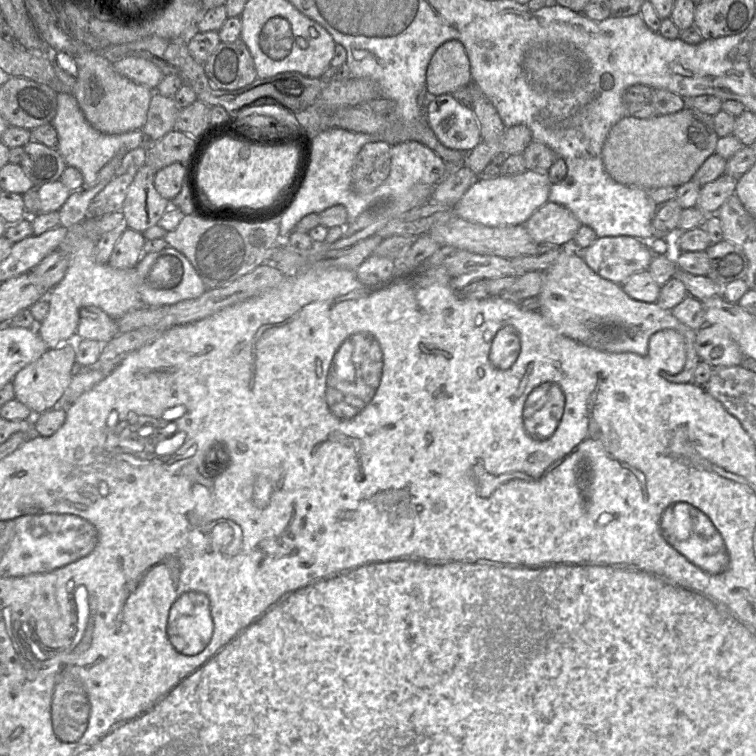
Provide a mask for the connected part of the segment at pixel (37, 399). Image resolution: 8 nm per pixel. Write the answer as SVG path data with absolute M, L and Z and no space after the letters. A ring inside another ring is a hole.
M75 342L48 349L39 359L21 369L13 378L15 399L32 411L32 417L57 407L71 382L71 368L76 362Z

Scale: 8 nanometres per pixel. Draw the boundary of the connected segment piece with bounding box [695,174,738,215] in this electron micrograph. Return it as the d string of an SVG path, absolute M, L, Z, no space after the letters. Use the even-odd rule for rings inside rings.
M723 174L701 187L697 204L704 214L716 214L721 205L736 192L737 178Z

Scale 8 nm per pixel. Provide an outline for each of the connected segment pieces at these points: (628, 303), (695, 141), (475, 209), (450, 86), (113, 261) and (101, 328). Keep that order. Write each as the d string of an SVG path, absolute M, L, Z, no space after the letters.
M574 241L561 247L556 260L542 271L538 298L539 312L544 319L561 334L586 346L610 353L632 352L640 356L649 354L649 339L654 333L665 329L676 330L685 340L686 363L676 375L664 370L659 370L659 374L673 383L692 382L700 362L695 350L696 331L680 322L671 310L660 307L657 302L635 300L625 293L622 285L598 275L587 265Z
M685 107L672 114L657 114L648 119L626 115L610 129L603 145L602 160L607 173L622 185L648 191L667 186L677 188L688 183L705 160L716 152L718 139L713 116L691 107Z
M533 170L491 179L479 178L453 205L454 211L459 218L490 227L524 224L538 208L548 202L551 185L547 172Z
M448 40L438 47L427 68L428 95L452 94L471 82L470 62L465 46L458 40Z
M125 229L112 251L108 264L118 269L135 268L144 254L145 241L142 232Z
M85 306L79 312L76 339L96 340L104 345L119 334L116 321L98 307Z

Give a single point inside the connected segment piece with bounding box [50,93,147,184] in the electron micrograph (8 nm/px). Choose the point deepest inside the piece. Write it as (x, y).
(81, 146)

